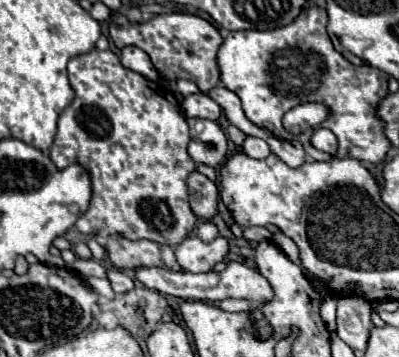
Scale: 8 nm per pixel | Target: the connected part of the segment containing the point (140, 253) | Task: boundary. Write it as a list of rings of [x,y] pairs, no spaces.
[[[114,234],[108,236],[104,248],[112,266],[120,270],[132,270],[136,266],[158,266],[158,258],[166,268],[180,270],[180,266],[176,266],[174,250],[170,246],[160,246],[158,250],[158,244],[152,240],[128,240],[120,234]]]

